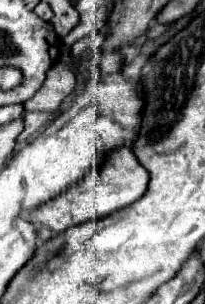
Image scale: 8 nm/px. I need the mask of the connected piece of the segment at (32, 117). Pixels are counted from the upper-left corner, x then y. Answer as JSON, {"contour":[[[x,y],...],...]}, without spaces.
{"contour":[[[26,111],[24,113],[24,131],[18,135],[18,143],[28,141],[46,121],[48,121],[50,113],[42,113],[42,111]]]}

